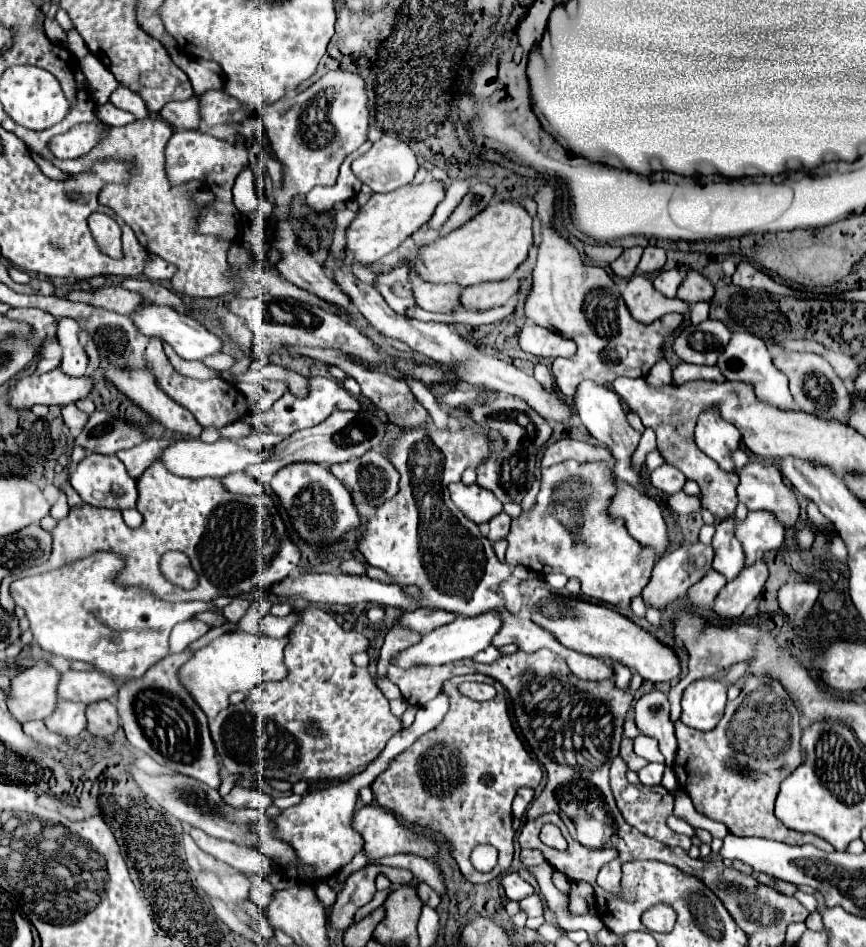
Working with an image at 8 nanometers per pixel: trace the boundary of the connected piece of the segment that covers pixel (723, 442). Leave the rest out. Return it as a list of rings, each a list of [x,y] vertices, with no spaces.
[[[709,410],[699,416],[695,428],[695,442],[709,458],[713,458],[721,470],[733,472],[735,464],[731,454],[741,448],[741,432],[725,422],[715,410]]]

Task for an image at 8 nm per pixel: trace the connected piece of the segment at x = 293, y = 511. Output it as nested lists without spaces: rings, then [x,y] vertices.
[[[309,462],[291,464],[287,468],[281,468],[273,476],[271,488],[279,496],[283,508],[287,510],[295,532],[309,546],[327,550],[333,544],[341,542],[349,530],[355,530],[361,526],[359,514],[355,510],[355,504],[353,504],[347,488],[331,476],[327,466],[309,464]]]

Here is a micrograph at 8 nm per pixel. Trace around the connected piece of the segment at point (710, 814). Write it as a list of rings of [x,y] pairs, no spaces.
[[[747,676],[741,694],[733,702],[727,702],[725,716],[721,718],[715,730],[699,732],[677,720],[675,732],[677,732],[679,748],[673,770],[681,790],[693,800],[697,812],[705,814],[711,820],[723,822],[727,830],[735,836],[761,836],[785,844],[813,844],[825,852],[835,850],[827,840],[821,840],[815,834],[801,834],[787,828],[773,814],[773,804],[779,792],[779,784],[801,764],[799,710],[795,706],[795,700],[789,696],[789,692],[785,692],[779,680],[773,680],[771,676]]]

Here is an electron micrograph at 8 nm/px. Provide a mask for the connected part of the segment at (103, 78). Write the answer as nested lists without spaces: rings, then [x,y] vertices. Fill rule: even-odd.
[[[87,54],[81,60],[81,70],[83,70],[85,80],[87,80],[87,86],[89,86],[91,94],[93,94],[93,100],[97,104],[109,102],[111,92],[119,86],[119,82],[115,80],[115,76],[93,54]]]

